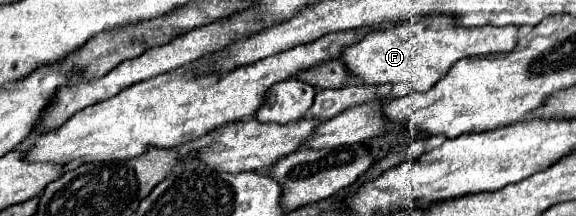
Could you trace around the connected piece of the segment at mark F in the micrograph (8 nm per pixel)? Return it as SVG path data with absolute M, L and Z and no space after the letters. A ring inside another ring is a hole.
M425 16L417 22L405 22L405 24L397 24L393 28L381 28L381 30L373 30L369 32L363 40L347 46L343 50L343 62L349 68L349 72L353 72L355 76L363 78L365 84L397 84L397 82L405 82L409 84L413 90L417 92L425 92L429 88L433 88L433 84L437 84L437 80L441 80L455 62L459 62L461 58L467 56L479 56L479 54L491 54L491 52L513 52L517 46L517 32L519 26L509 24L509 26L459 26L455 24L453 16Z

